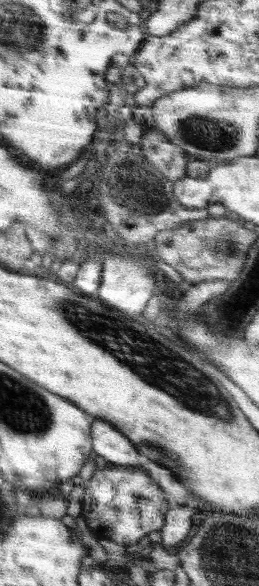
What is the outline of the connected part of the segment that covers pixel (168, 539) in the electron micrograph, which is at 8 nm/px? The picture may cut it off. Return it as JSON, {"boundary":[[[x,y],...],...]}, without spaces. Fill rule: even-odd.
{"boundary":[[[188,503],[179,508],[169,509],[165,516],[165,524],[163,524],[161,531],[160,543],[162,547],[169,552],[168,554],[175,555],[175,550],[177,546],[180,546],[189,536],[189,531],[191,530],[191,506]]]}

